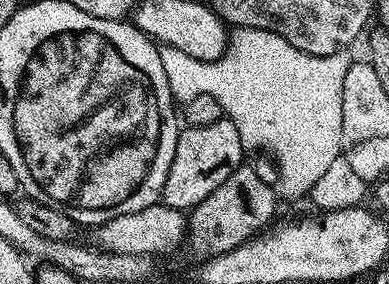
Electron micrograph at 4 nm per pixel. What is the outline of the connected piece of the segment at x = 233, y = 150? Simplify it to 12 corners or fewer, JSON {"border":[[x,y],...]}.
{"border":[[187,126],[162,203],[197,207],[244,163],[237,126]]}

